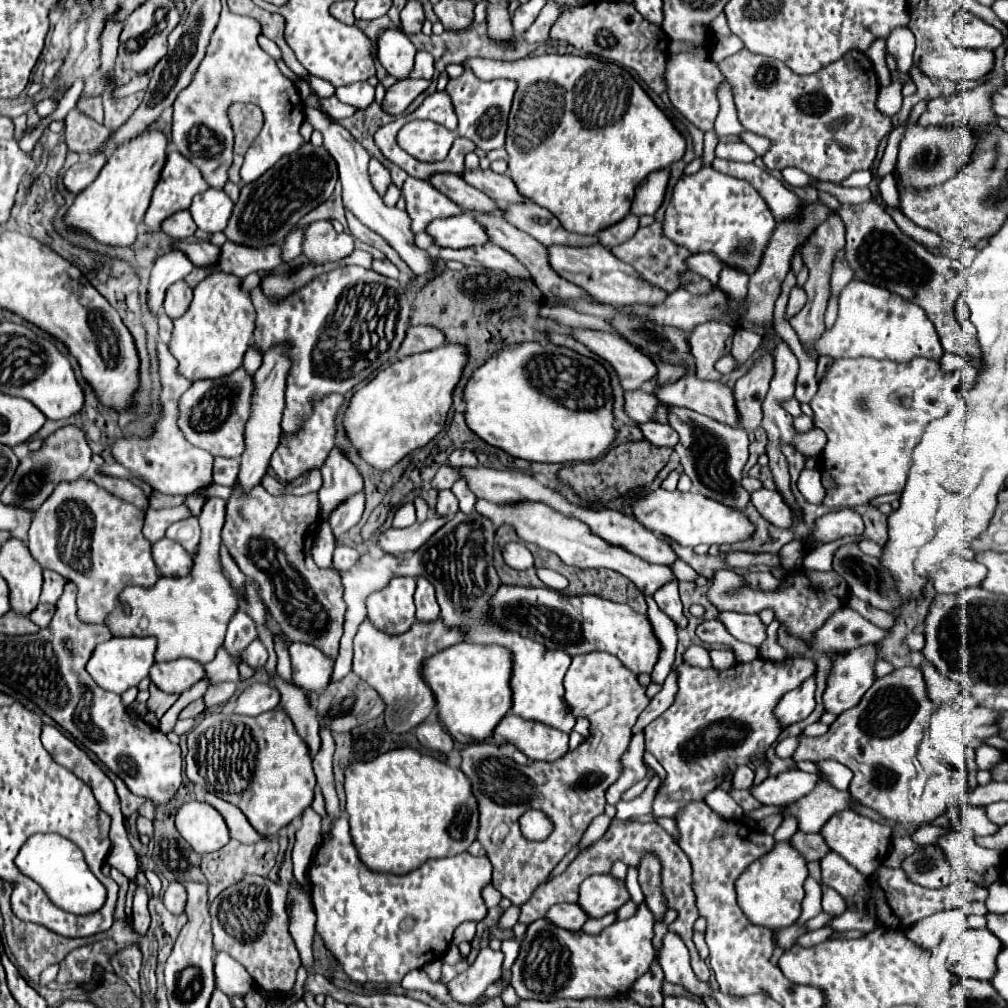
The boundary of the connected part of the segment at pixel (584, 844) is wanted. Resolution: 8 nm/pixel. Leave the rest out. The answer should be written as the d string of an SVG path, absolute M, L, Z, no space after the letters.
M600 814L598 818L594 818L594 822L588 826L588 830L584 832L584 838L580 842L580 850L582 848L588 848L594 840L600 840L606 832L606 828L610 826L610 818L606 814Z

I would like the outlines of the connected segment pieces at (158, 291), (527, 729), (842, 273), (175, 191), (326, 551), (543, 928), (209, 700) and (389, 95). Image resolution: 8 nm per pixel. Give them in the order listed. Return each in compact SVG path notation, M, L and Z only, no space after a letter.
M172 250L156 260L148 284L148 306L152 314L160 312L166 288L178 280L184 280L192 270L194 266L190 264L190 260L186 260L186 256L182 256L182 252Z
M508 714L502 724L494 730L494 734L502 736L506 742L514 744L520 752L524 752L530 760L554 762L568 752L568 734L558 732L550 726L522 720L518 716Z
M840 248L836 252L834 260L836 260L836 264L834 264L834 274L832 274L832 282L830 282L832 284L832 296L836 296L854 278L852 268L848 266L848 262L844 258L844 248Z
M172 150L168 152L166 156L166 164L160 172L160 180L152 192L152 200L150 200L150 208L146 212L146 218L144 218L144 224L148 226L148 232L160 232L160 224L162 220L166 220L168 216L176 214L178 210L188 210L190 208L190 202L192 198L198 194L198 192L204 192L208 188L206 180L202 178L200 170L188 160L184 158L180 152Z
M322 522L318 526L316 538L314 538L314 548L312 548L312 558L320 568L334 568L332 566L332 550L334 550L334 536L330 530L328 522Z
M640 904L636 916L618 920L592 936L586 932L570 932L554 926L550 920L540 918L526 928L526 936L520 942L520 954L512 964L512 988L520 998L532 1000L584 1000L584 998L614 998L630 990L630 984L654 958L650 946L654 916L646 904Z
M224 682L218 686L210 686L204 694L204 704L206 708L216 708L224 702L228 702L228 698L236 692L236 684L234 682Z
M406 78L406 80L396 80L388 90L386 90L386 96L384 96L384 102L382 102L382 110L390 116L398 116L402 114L408 104L418 96L422 94L426 88L428 88L430 80L412 80L412 78Z

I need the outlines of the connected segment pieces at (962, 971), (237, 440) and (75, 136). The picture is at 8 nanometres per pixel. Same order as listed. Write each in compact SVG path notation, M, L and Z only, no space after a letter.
M966 930L954 944L948 968L962 978L992 980L1002 942L988 930Z
M238 368L222 380L194 382L178 400L178 428L192 446L210 452L212 456L238 460L244 448L244 426L250 412L250 392L252 378L244 372L244 368Z
M72 108L64 118L64 132L66 132L66 146L78 154L94 154L100 144L110 136L110 130L78 108Z

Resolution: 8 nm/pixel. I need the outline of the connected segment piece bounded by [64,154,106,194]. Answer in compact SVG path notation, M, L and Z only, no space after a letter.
M94 154L90 158L80 160L64 174L64 188L72 194L82 192L90 182L94 182L94 178L98 176L98 172L102 170L104 164L106 164L104 154Z

